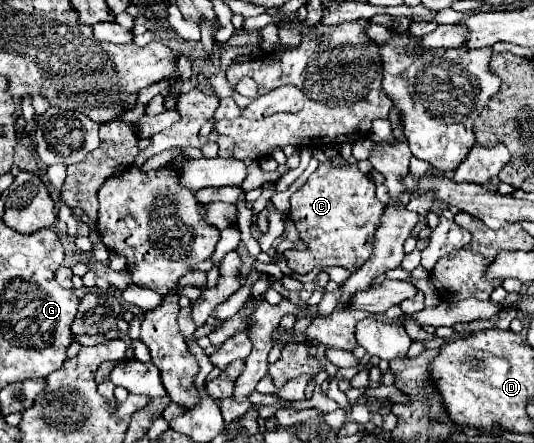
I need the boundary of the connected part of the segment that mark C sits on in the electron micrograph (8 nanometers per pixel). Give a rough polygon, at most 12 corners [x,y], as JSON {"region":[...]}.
{"region":[[326,165],[290,197],[308,245],[294,273],[372,255],[384,205],[356,165]]}

